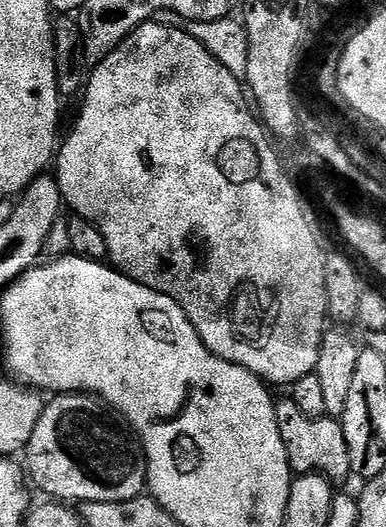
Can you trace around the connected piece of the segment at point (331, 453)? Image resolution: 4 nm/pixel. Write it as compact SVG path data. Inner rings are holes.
M285 397L276 400L275 421L279 425L279 437L283 437L290 472L297 475L324 475L330 481L350 478L351 453L347 453L347 437L343 433L340 418L329 418L326 414L307 417L307 413L295 405L293 398Z

